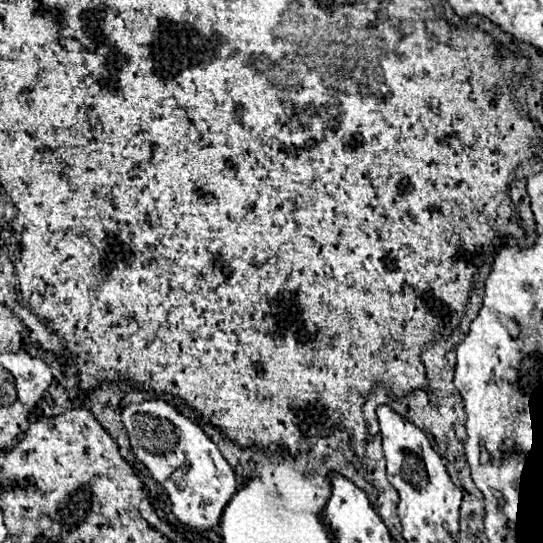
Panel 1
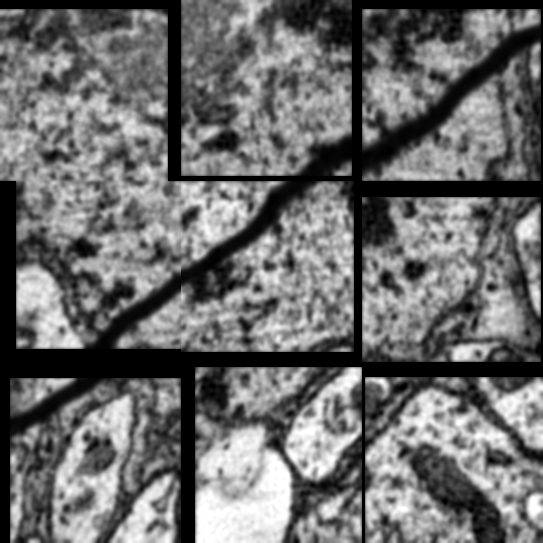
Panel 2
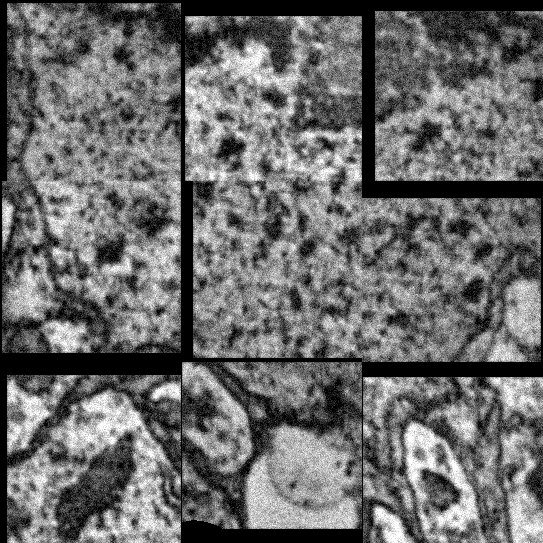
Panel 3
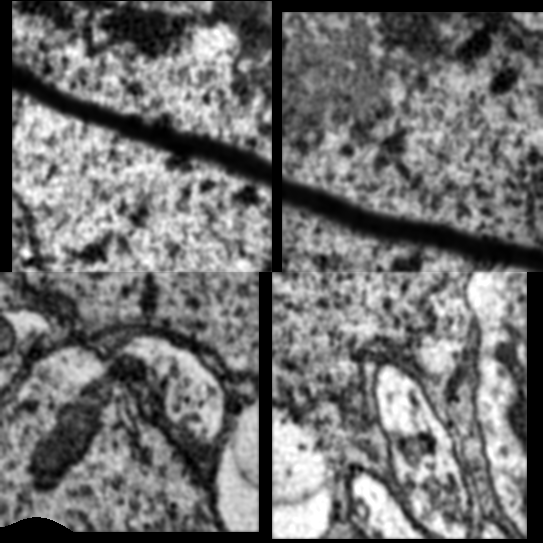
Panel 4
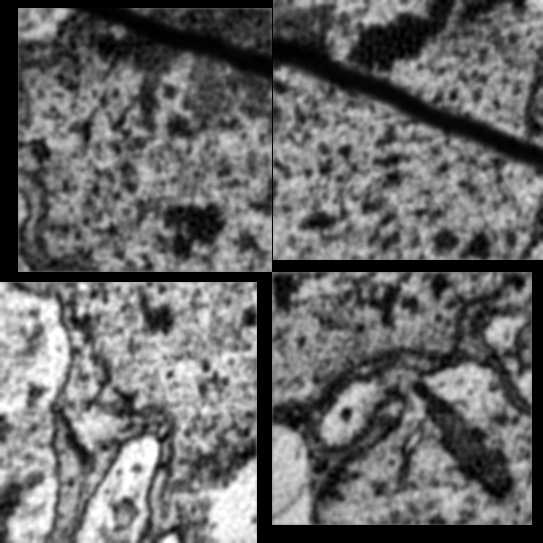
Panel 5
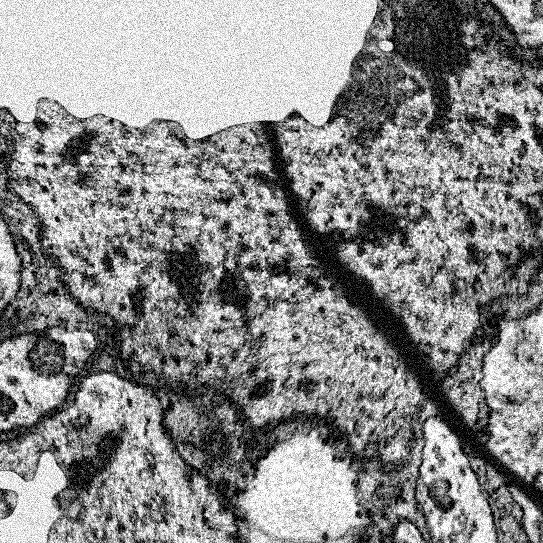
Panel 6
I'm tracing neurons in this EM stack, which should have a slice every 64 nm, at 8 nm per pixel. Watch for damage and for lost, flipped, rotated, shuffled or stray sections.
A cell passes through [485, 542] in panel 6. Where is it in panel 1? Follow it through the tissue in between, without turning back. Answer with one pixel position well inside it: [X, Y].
[430, 514]

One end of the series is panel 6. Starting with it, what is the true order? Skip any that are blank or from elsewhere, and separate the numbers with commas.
6, 5, 4, 3, 2, 1

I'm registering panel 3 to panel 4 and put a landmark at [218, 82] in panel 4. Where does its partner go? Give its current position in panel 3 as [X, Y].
[250, 92]

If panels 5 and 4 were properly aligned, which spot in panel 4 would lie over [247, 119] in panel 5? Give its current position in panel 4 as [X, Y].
[316, 150]

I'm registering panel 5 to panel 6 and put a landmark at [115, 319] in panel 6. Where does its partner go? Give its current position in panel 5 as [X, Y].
[461, 310]

